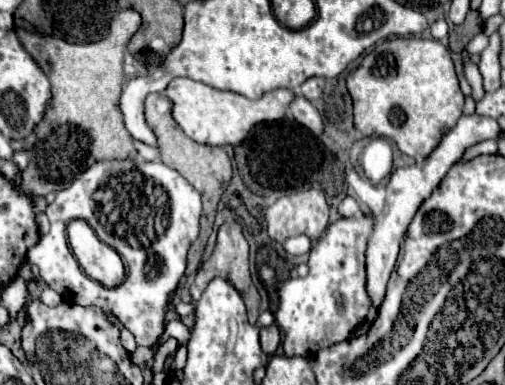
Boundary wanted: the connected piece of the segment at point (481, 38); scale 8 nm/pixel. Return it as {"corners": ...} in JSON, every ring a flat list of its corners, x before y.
{"corners":[[483,32,475,36,466,46,471,54,480,54,489,43,489,38]]}

